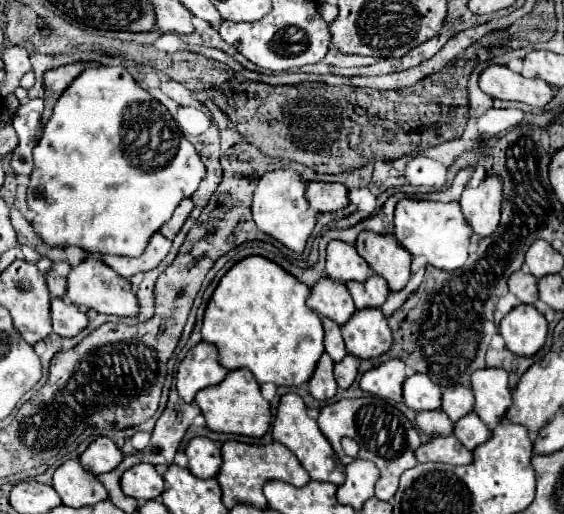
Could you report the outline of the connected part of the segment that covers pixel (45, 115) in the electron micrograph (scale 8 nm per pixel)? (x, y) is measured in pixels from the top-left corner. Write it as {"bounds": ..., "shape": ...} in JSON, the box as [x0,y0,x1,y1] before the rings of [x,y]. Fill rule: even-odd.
{"bounds":[42,62,84,126],"shape":[[[76,62],[76,64],[68,64],[68,66],[60,66],[56,70],[50,70],[44,74],[44,90],[46,90],[46,100],[44,100],[44,112],[42,112],[42,126],[48,122],[52,108],[56,104],[56,100],[60,98],[60,94],[72,84],[72,80],[84,70],[84,62]]]}

